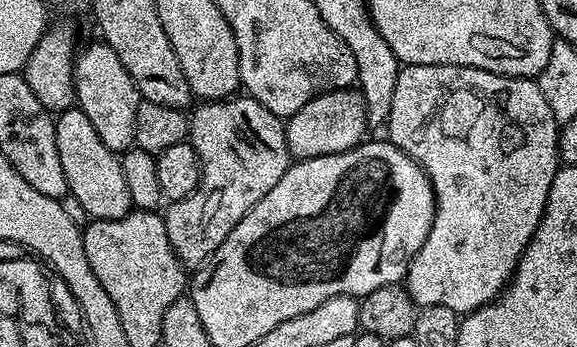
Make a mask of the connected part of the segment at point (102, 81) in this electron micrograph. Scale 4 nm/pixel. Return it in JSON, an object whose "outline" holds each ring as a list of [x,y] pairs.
{"outline":[[[96,43],[78,50],[75,58],[75,100],[77,107],[97,131],[97,139],[105,143],[114,153],[122,155],[135,144],[137,127],[137,107],[141,100],[137,87],[125,71],[125,63],[117,59],[113,47]]]}

